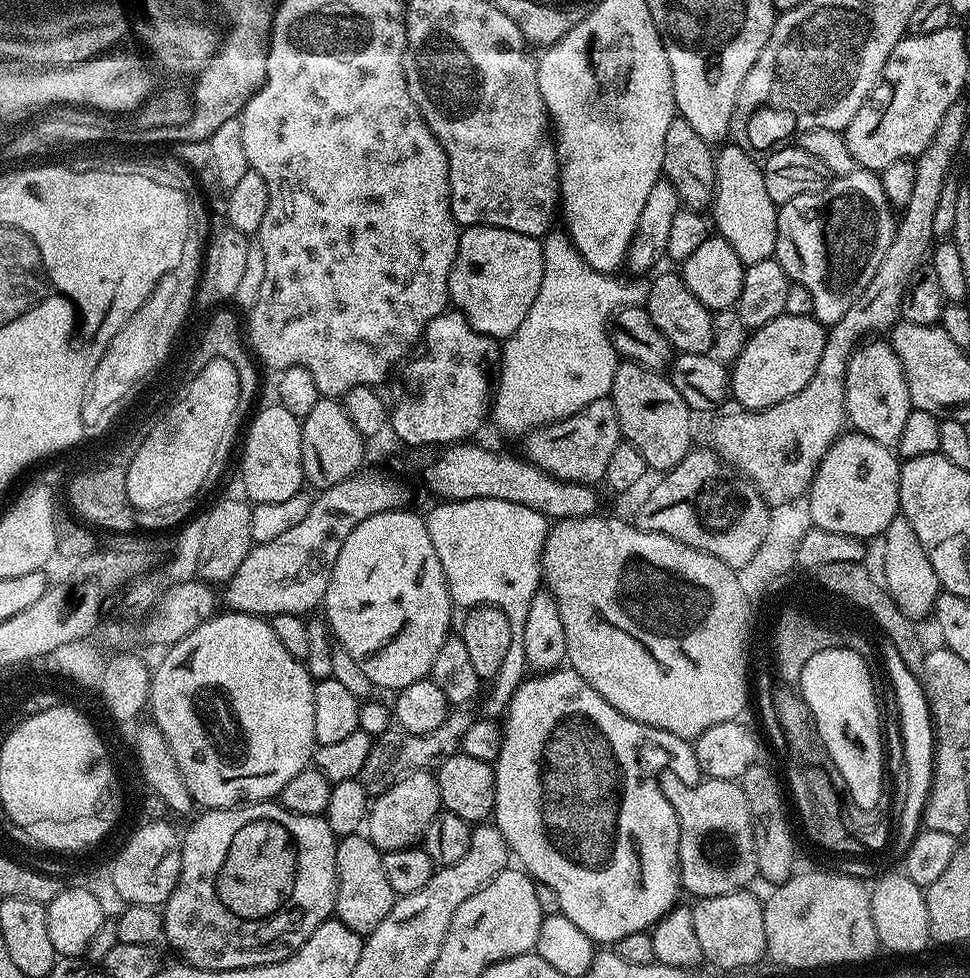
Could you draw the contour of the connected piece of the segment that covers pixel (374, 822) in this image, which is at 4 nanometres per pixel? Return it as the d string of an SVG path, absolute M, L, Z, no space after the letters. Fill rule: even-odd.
M431 771L409 772L401 776L381 796L371 801L366 821L366 835L381 852L411 848L423 841L424 832L441 811L438 782Z

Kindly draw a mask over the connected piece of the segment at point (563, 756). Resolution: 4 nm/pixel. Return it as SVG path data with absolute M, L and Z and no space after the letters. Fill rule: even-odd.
M561 666L543 674L532 674L523 679L518 686L512 701L508 704L506 715L502 720L502 735L500 738L500 752L494 761L496 769L496 807L494 809L494 823L496 829L506 838L509 853L516 856L519 867L527 872L537 884L550 886L554 894L558 894L560 911L582 934L600 946L615 945L617 940L626 938L626 934L634 934L651 929L652 925L667 914L677 903L676 891L681 891L678 865L678 818L670 806L670 802L662 794L659 779L664 773L671 773L685 784L698 784L702 773L698 766L695 747L689 741L678 738L666 730L651 728L645 724L634 722L626 718L610 702L598 694L584 679L570 666Z

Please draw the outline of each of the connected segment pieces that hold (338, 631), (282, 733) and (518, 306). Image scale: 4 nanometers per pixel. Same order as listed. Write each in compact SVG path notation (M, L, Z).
M404 511L379 512L350 530L350 538L342 542L342 551L338 553L338 562L322 605L335 643L344 647L345 654L370 683L391 690L410 686L431 673L438 650L442 650L449 638L448 627L454 613L446 574L442 562L438 562L434 542L430 542L430 530L424 516Z
M228 610L228 613L217 614L207 620L198 630L191 632L186 638L182 638L177 644L171 645L168 652L160 660L160 665L152 672L152 690L150 693L150 713L154 719L155 727L159 728L178 766L182 770L182 778L190 790L193 801L205 809L210 808L234 808L245 802L268 802L279 797L282 786L298 774L298 770L309 767L314 749L317 747L314 734L314 690L316 685L307 667L301 661L293 658L286 646L278 642L274 635L271 623L267 619L258 616L249 616L247 612Z
M476 224L460 233L454 266L448 279L448 299L451 307L468 319L468 325L475 332L493 338L507 338L522 326L526 314L530 314L530 306L534 306L534 298L538 298L538 286L542 286L543 269L544 245L537 237L489 224Z

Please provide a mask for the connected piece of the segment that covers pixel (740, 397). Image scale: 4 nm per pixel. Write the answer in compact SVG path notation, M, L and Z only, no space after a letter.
M783 315L766 322L766 326L755 329L749 335L742 354L736 359L736 363L730 368L730 396L736 399L741 409L750 412L761 412L764 408L774 406L802 390L810 378L818 370L818 362L822 358L824 338L826 335L825 325L821 324L815 316L790 316Z

